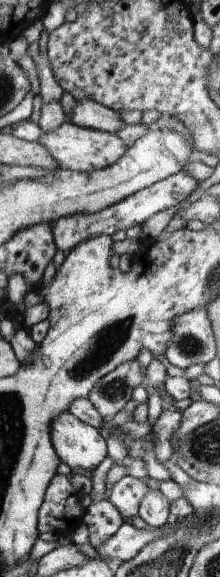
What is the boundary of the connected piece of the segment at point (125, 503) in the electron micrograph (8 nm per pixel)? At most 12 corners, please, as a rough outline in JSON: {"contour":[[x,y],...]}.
{"contour":[[127,475],[108,500],[125,517],[137,517],[150,490],[147,479]]}

